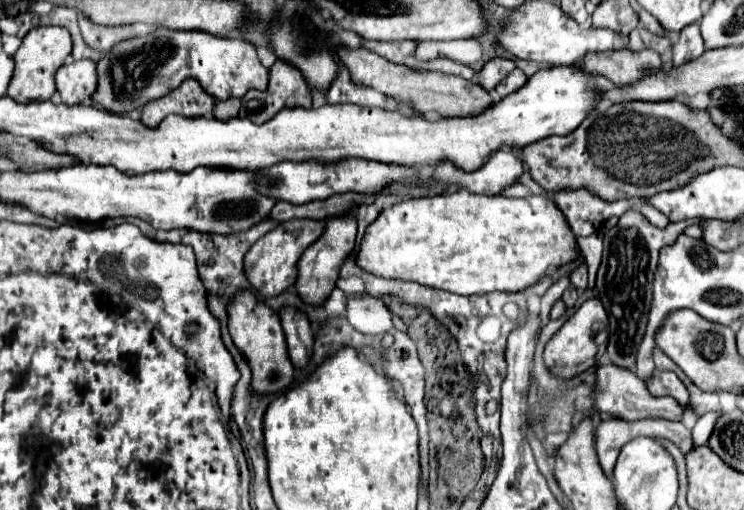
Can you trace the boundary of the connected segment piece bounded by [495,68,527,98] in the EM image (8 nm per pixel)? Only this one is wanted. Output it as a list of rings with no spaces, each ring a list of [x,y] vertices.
[[[515,68],[495,90],[497,90],[497,94],[501,96],[501,98],[505,98],[505,96],[509,96],[509,94],[513,94],[515,90],[519,90],[523,84],[527,82],[527,76],[519,70],[519,68]]]

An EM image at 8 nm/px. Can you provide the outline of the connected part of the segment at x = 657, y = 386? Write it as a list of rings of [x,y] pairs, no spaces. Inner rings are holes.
[[[655,372],[647,378],[647,390],[655,396],[671,396],[677,402],[683,402],[683,406],[689,404],[689,392],[673,372]]]

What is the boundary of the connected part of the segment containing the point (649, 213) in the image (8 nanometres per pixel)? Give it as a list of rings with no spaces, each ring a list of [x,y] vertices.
[[[643,204],[643,206],[639,208],[639,212],[641,212],[641,214],[645,214],[645,216],[647,216],[647,220],[649,220],[649,222],[653,222],[655,226],[659,226],[659,228],[665,228],[665,226],[669,224],[669,220],[667,220],[659,210],[653,210],[653,206],[649,206],[649,204]]]

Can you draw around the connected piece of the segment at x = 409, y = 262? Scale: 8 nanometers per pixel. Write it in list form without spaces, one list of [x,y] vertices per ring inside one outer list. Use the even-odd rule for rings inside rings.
[[[467,190],[453,194],[437,194],[425,198],[407,198],[395,206],[387,206],[379,218],[367,228],[361,242],[357,264],[371,274],[383,278],[413,280],[431,288],[447,290],[461,296],[487,292],[523,292],[541,282],[549,268],[561,268],[581,258],[581,248],[565,214],[545,194],[531,198],[509,196],[477,196]]]

